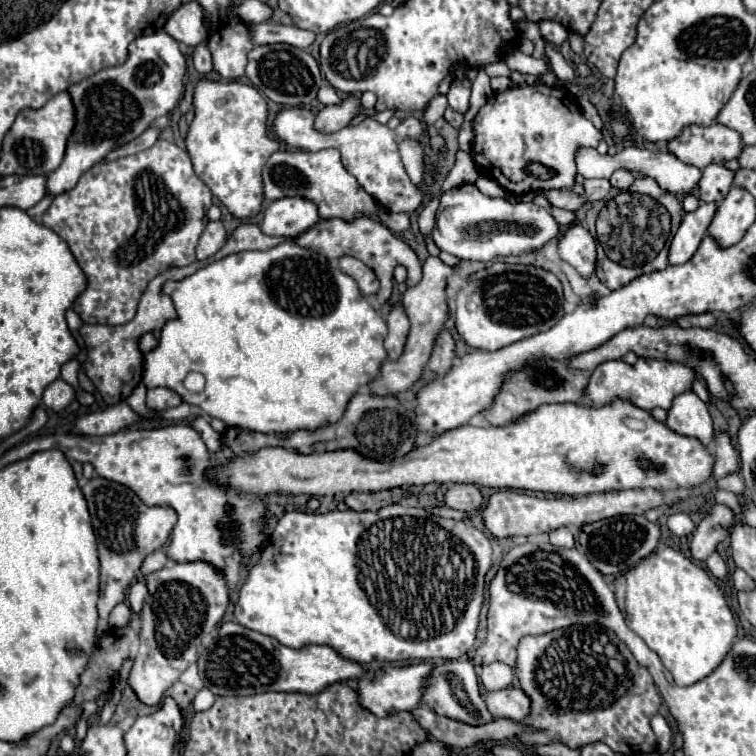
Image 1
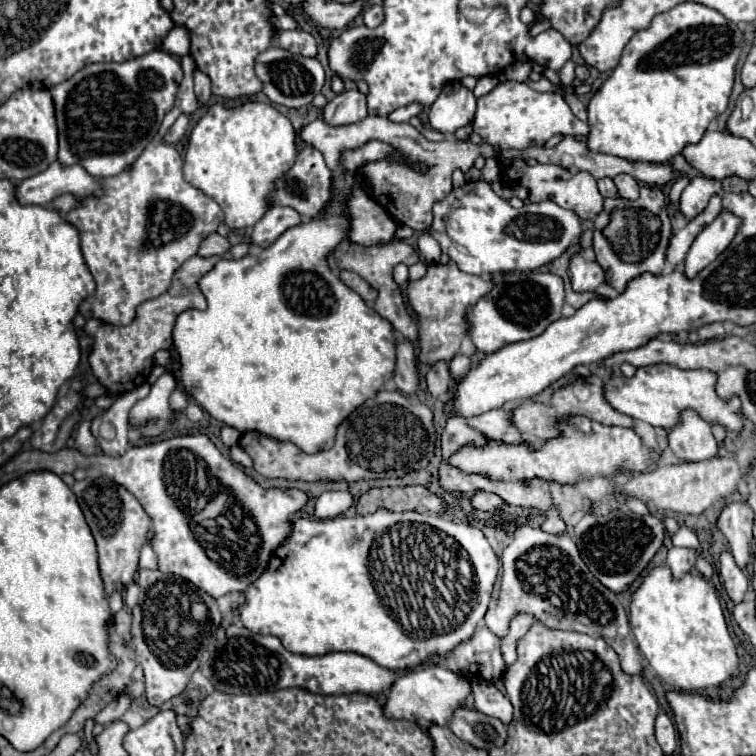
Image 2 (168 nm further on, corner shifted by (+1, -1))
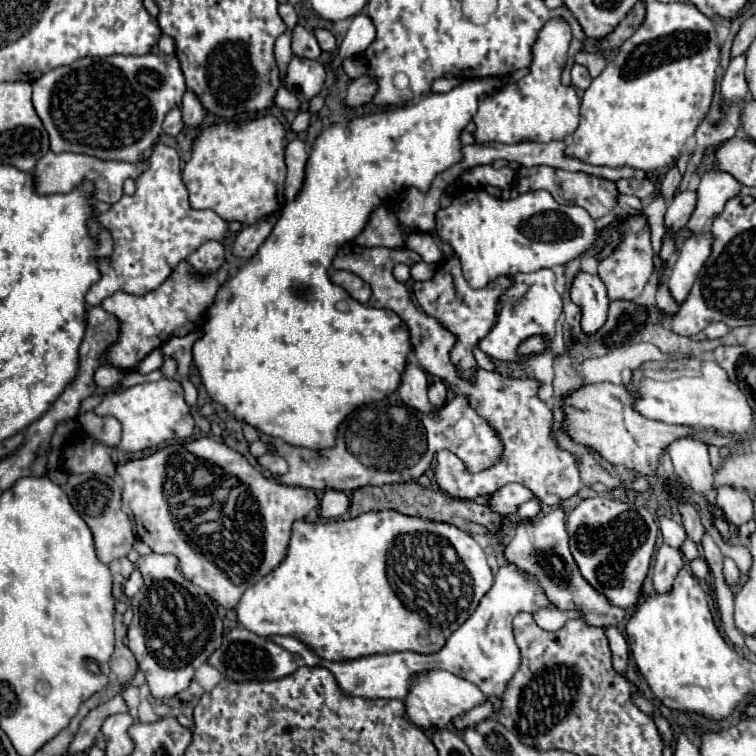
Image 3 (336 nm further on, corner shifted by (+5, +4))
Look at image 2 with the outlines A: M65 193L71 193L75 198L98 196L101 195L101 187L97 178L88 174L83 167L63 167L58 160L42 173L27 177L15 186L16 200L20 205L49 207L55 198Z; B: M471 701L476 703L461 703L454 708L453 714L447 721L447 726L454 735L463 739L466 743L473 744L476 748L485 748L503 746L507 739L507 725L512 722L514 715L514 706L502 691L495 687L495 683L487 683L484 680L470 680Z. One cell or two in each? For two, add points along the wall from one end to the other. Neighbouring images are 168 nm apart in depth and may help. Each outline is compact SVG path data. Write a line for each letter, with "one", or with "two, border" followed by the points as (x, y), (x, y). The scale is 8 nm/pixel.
A: one
B: two, border (471, 704), (485, 714), (497, 717), (506, 726)

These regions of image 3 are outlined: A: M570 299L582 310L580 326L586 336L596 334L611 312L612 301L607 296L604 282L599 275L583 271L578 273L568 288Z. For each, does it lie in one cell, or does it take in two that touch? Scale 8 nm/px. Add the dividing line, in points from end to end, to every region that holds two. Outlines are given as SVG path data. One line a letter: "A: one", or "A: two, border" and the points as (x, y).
A: one

